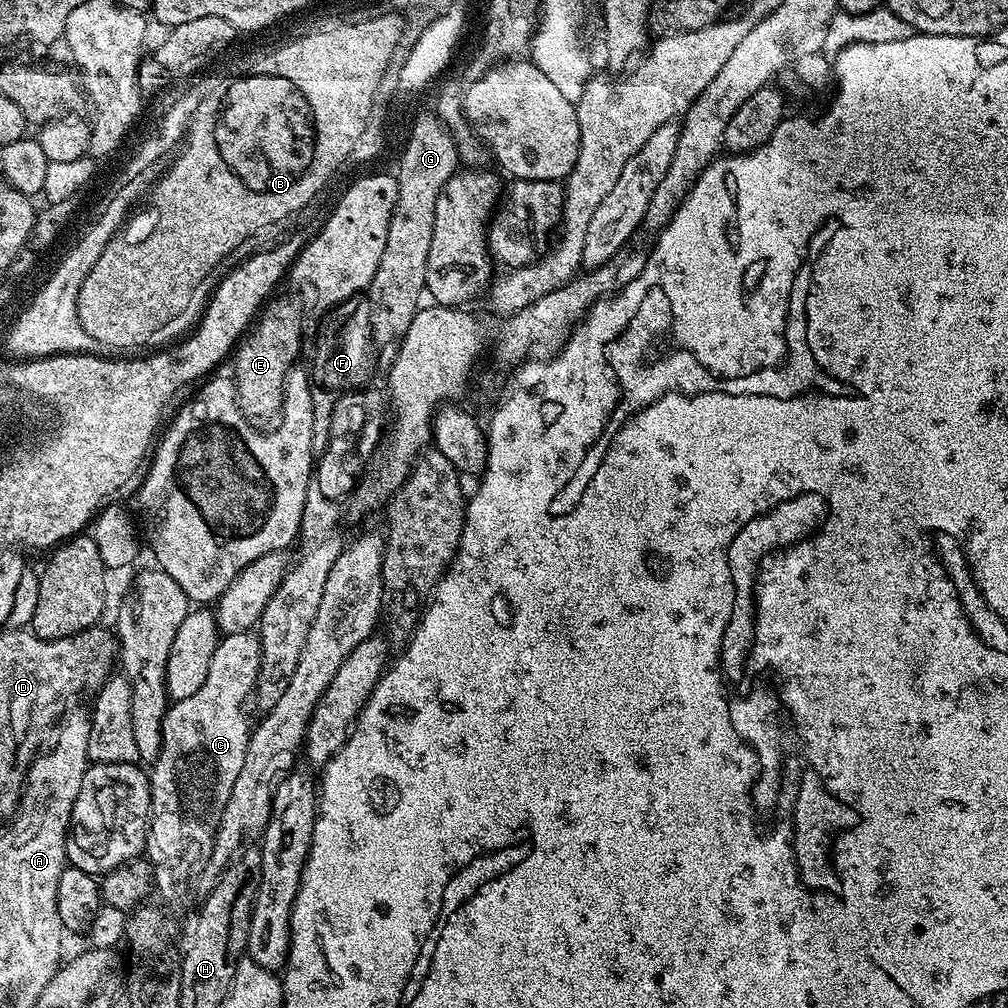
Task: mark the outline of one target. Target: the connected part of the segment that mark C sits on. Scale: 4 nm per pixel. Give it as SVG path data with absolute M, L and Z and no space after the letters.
M251 630L244 633L230 633L225 635L214 650L214 658L210 658L210 670L206 670L206 682L202 682L202 686L194 694L190 694L190 698L182 698L168 705L168 712L162 722L162 750L158 754L158 758L151 761L150 764L148 785L150 786L150 794L152 795L152 819L150 821L150 831L146 845L146 859L152 865L154 888L158 896L160 892L160 896L164 900L182 899L188 892L188 883L199 874L200 868L202 872L202 869L207 865L208 859L210 858L216 831L222 818L222 810L226 808L226 798L230 798L230 790L234 790L234 781L238 778L238 770L242 770L242 758L246 758L250 723L248 724L248 716L244 713L244 703L247 700L249 703L250 697L255 693L261 658L260 637L255 631Z

